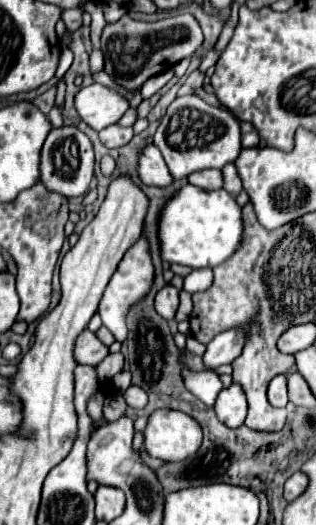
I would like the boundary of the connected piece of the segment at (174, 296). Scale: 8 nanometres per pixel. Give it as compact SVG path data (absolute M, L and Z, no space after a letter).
M166 285L164 289L158 291L156 295L156 311L158 315L162 315L164 319L174 319L174 313L178 309L178 289L174 285Z

